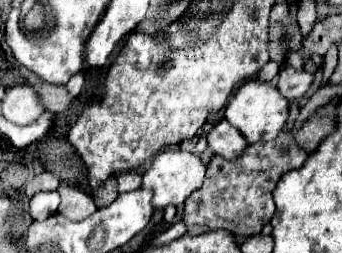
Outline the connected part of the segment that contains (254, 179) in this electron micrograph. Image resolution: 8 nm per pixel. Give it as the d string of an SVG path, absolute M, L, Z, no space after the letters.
M280 133L274 141L256 143L246 149L246 153L232 161L226 161L224 157L216 155L206 171L206 181L202 189L194 191L184 209L184 223L188 225L190 235L200 235L206 231L216 231L216 229L226 229L234 235L250 237L262 231L266 223L270 223L274 215L274 201L272 201L272 191L280 177L292 169L300 169L302 163L306 161L308 153L298 149L290 133Z

